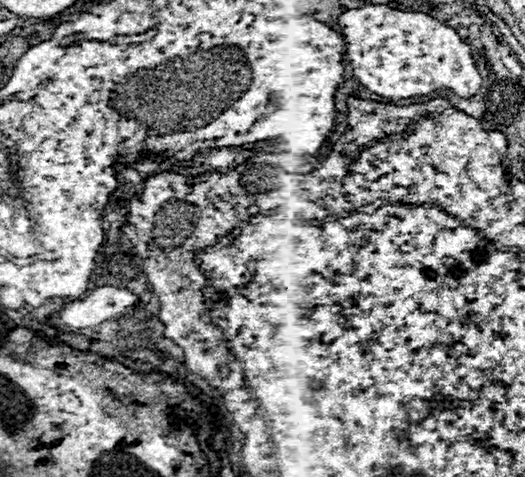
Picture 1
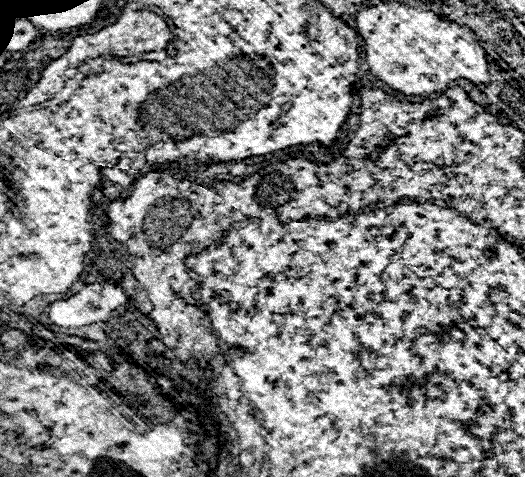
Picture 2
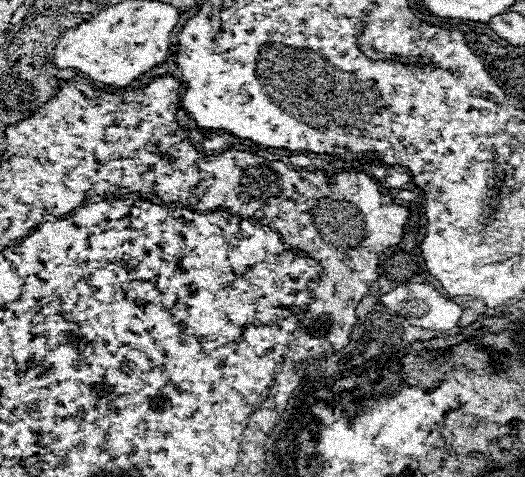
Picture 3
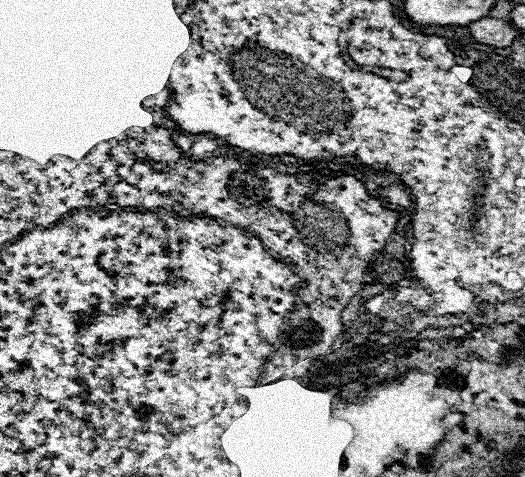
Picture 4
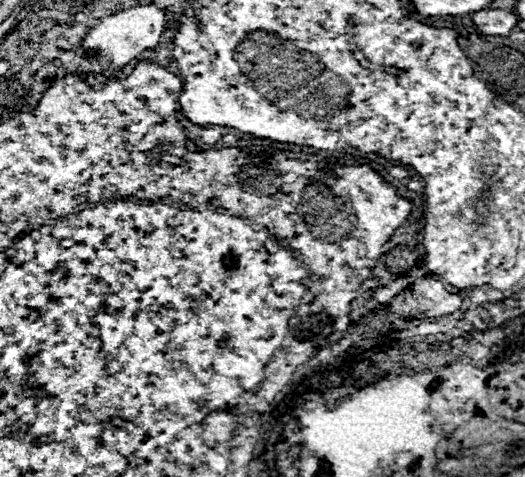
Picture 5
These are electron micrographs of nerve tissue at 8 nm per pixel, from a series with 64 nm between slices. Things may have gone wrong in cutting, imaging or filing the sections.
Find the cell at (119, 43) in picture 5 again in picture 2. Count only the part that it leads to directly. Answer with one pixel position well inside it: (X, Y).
(413, 51)

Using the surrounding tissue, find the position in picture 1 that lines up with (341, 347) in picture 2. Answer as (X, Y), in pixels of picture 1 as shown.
(354, 362)

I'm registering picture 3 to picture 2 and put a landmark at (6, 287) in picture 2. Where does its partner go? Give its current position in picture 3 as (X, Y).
(505, 293)

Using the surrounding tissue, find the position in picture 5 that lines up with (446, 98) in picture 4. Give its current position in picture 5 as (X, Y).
(458, 90)

